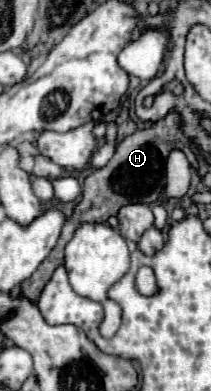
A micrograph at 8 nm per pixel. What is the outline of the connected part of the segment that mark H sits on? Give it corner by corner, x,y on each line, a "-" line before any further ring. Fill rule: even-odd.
172,113
168,117
164,117
162,121
158,121
156,125
152,125
148,131
146,129
136,131
136,133
128,135
122,143
118,143
112,159
108,161
108,165
92,171
84,179
82,201
74,207
72,215
66,219
66,225
62,227
62,233
60,233
60,239
58,239
56,247
42,261
42,265
34,271
34,275
28,277
26,281
22,281
20,295
34,301
34,303
38,301
38,297
40,297
44,285
50,281
54,269
64,265
64,247
70,241
70,237
74,235
74,231
78,229
78,225
82,225
82,223
106,223
108,217
116,215
118,209
122,205
128,205
128,203
146,203
146,205
156,203
156,199
162,193
160,187
164,187
166,157
172,149
182,149
186,155
194,157
194,147
188,143
184,133
180,131
178,117
174,117

